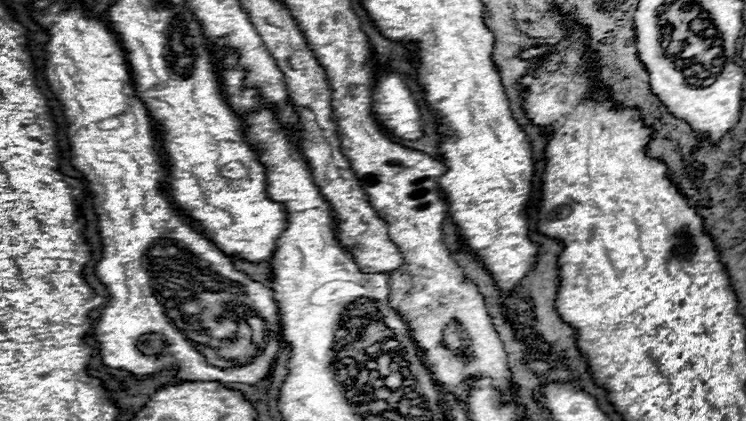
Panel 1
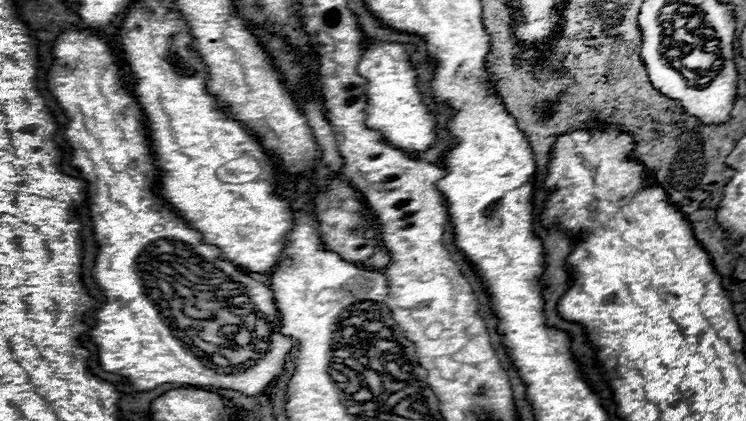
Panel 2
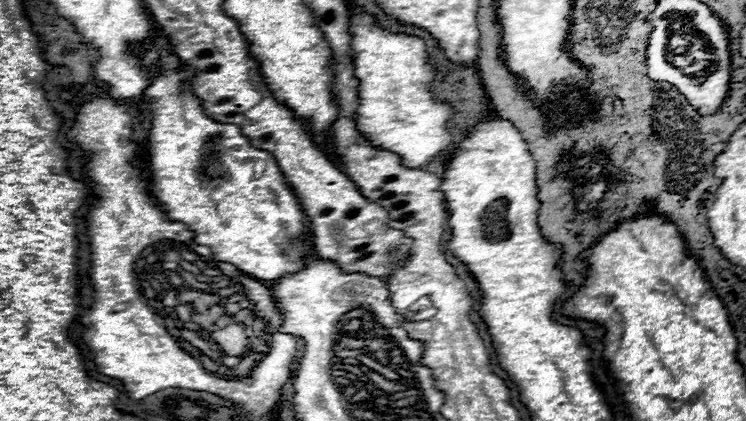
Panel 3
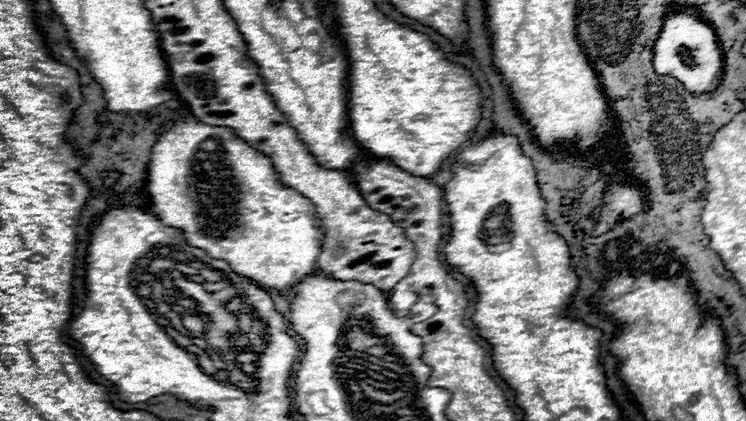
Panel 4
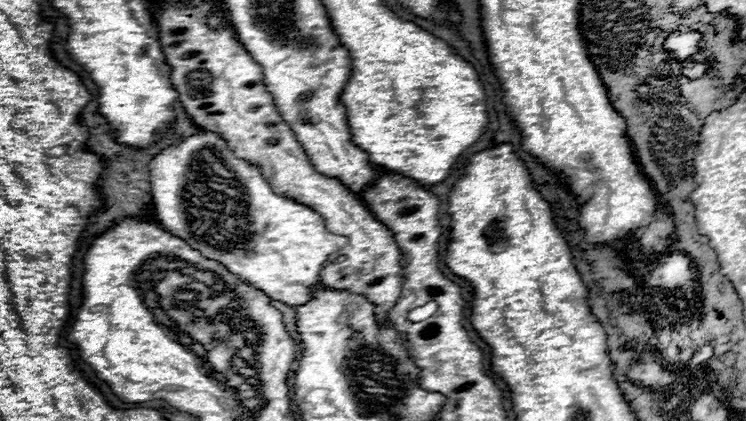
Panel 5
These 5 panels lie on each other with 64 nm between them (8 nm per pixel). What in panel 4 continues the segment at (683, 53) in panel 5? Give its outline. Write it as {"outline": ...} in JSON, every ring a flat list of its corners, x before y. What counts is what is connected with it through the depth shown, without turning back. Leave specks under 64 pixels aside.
{"outline":[[686,8,664,20,664,30,654,46,654,70,658,74,672,74,694,94,716,88,722,76,722,54,712,26,704,24,696,10]]}

